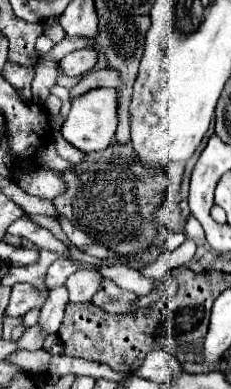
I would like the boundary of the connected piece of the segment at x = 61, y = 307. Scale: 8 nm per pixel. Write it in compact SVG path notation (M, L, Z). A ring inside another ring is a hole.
M65 285L53 287L53 289L49 291L49 297L47 297L43 309L41 309L39 325L41 325L45 331L57 333L57 329L59 329L59 325L61 325L61 321L63 321L67 303L69 303L67 287L65 287Z

